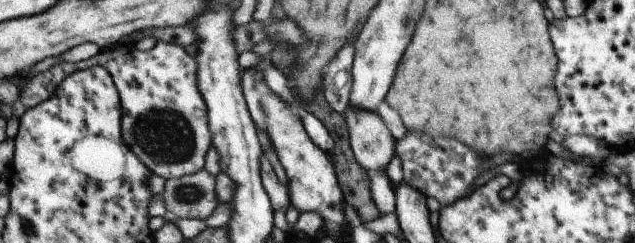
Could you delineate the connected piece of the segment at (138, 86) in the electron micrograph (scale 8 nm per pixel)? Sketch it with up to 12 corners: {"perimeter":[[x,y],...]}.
{"perimeter":[[117,43],[29,79],[46,102],[105,66],[122,138],[153,175],[203,170],[213,146],[198,64],[183,46]]}

